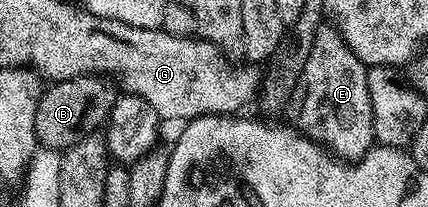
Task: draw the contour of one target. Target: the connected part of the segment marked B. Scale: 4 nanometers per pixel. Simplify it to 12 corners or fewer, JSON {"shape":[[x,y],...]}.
{"shape":[[97,74],[55,82],[37,142],[63,151],[107,122],[115,86]]}

